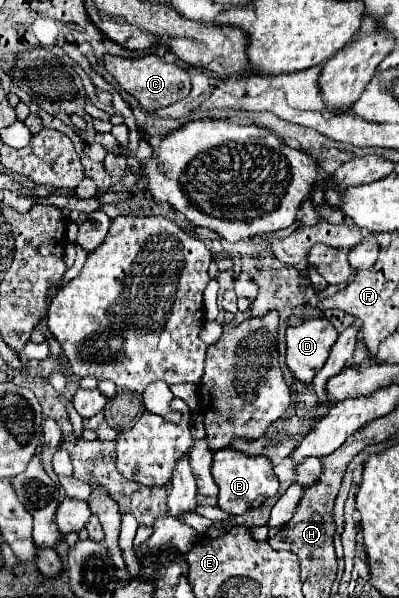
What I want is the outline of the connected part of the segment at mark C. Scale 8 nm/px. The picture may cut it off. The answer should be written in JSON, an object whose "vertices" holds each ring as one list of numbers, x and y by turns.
{"vertices":[[155,53,143,55,143,57,117,57,117,55,105,55,103,57,105,69,115,77,115,81,121,85,121,89,125,89,127,93,131,93,141,107,147,113,155,113,161,107,169,107,181,99,185,99,191,91,191,77,189,73,177,65,177,63,167,63,165,57,159,57]]}

